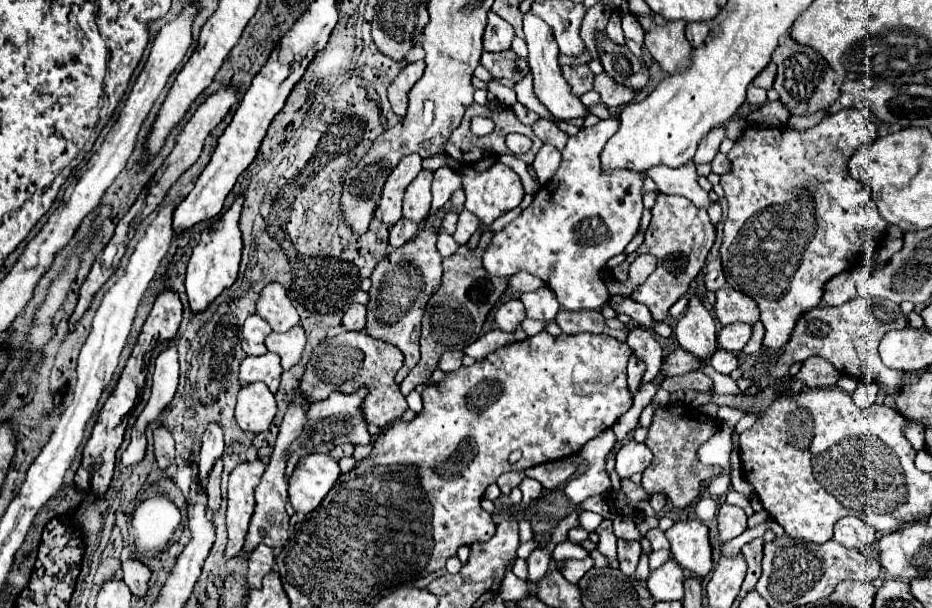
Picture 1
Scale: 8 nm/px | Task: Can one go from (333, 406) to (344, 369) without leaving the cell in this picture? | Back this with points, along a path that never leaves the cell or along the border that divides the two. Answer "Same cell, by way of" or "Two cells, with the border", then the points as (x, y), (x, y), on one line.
Two cells, with the border (311, 404), (327, 399), (330, 393), (336, 391), (350, 394), (362, 387), (362, 385), (366, 385), (368, 388)

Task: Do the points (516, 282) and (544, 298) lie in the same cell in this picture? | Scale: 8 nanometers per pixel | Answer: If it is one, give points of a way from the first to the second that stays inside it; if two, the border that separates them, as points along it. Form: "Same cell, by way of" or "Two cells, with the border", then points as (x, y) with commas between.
Two cells, with the border (520, 294), (535, 291), (537, 288), (543, 287), (545, 284)

